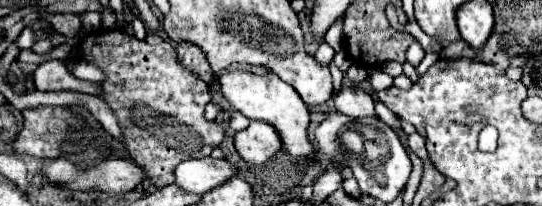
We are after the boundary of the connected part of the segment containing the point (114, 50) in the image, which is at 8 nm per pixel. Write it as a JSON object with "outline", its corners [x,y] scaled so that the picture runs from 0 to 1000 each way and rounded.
{"outline":[[[192,146],[170,155],[144,214],[148,282],[162,311],[173,311],[196,359],[196,388],[185,408],[188,447],[181,456],[210,544],[218,612],[225,631],[225,680],[214,680],[207,709],[188,709],[192,748],[232,757],[247,796],[255,796],[277,883],[288,913],[303,913],[321,883],[321,816],[351,767],[376,767],[410,689],[413,621],[399,592],[384,592],[376,573],[376,515],[387,495],[387,417],[365,388],[354,350],[339,340],[321,262],[314,204],[299,204],[292,223],[277,223],[247,175],[236,175],[229,146]]]}

